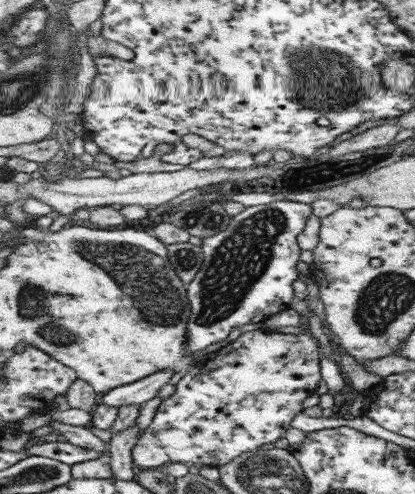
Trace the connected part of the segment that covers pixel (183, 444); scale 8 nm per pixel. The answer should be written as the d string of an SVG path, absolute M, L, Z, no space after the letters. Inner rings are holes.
M258 328L243 333L227 346L220 348L203 358L200 362L197 362L187 374L174 383L175 392L160 403L150 425L144 430L144 433L139 436L132 454L134 464L144 469L159 468L159 466L163 466L163 464L167 464L167 462L181 462L185 465L203 464L220 468L236 460L236 458L240 457L243 453L249 453L259 448L266 448L272 445L275 440L279 440L279 438L283 438L283 436L287 434L287 430L292 427L294 418L304 410L303 402L320 389L320 382L323 380L321 359L319 340L317 340L313 334L309 334L308 330L306 333L283 334Z

